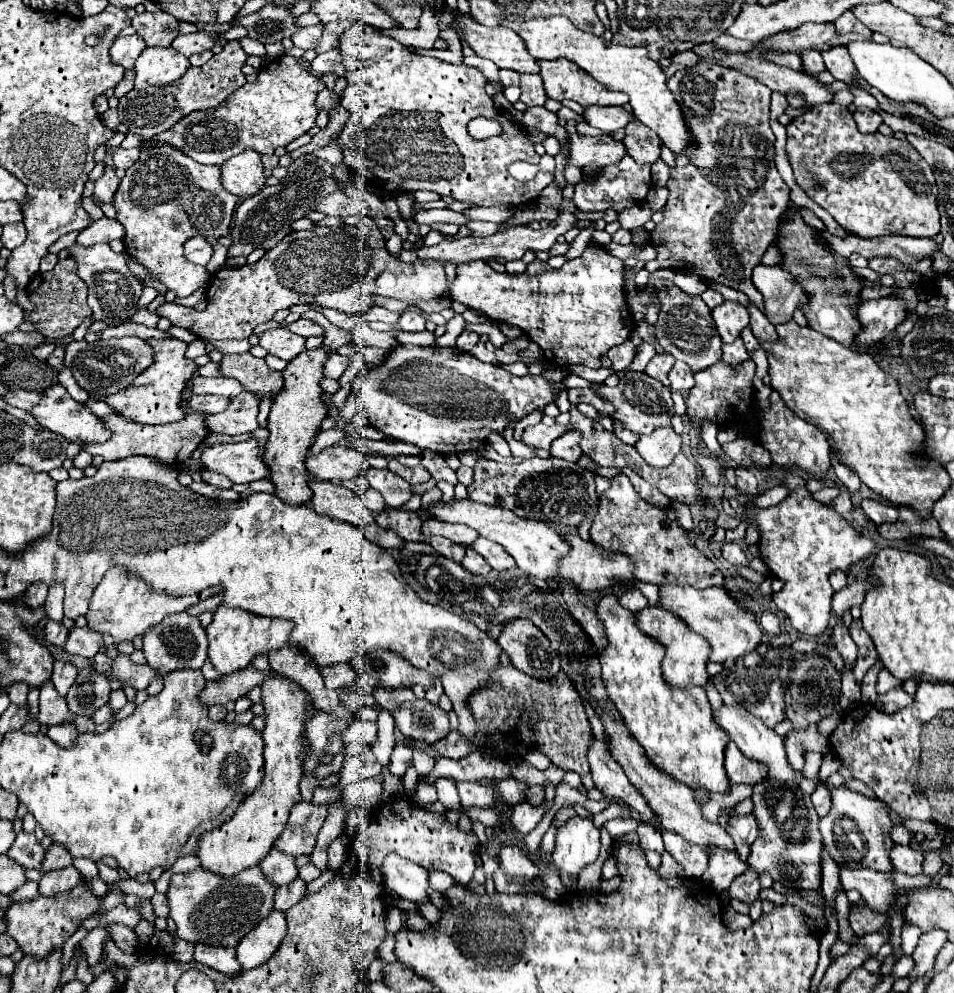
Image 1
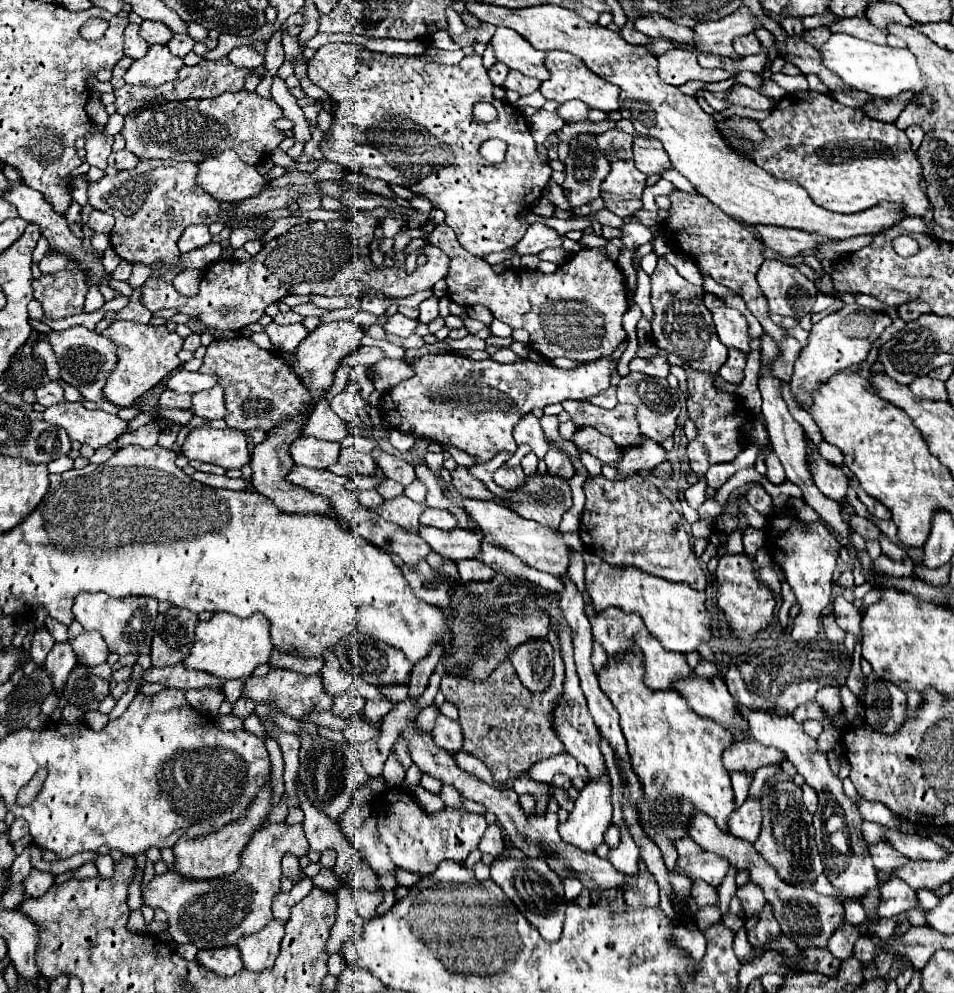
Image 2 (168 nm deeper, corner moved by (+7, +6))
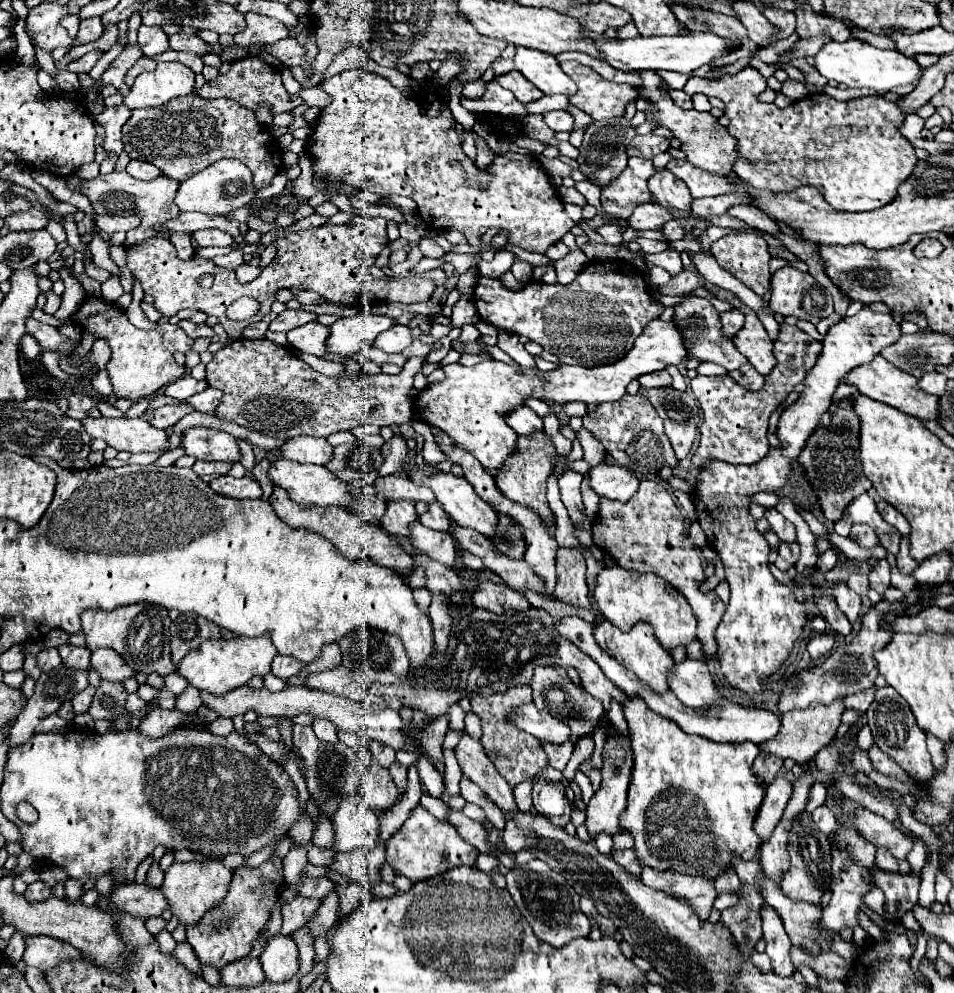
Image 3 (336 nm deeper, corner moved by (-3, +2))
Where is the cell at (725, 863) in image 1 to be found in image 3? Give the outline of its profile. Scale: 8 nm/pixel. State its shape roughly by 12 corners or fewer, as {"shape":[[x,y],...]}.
{"shape":[[645,866],[641,882],[687,898],[701,920],[717,898],[715,882],[703,874],[659,872]]}

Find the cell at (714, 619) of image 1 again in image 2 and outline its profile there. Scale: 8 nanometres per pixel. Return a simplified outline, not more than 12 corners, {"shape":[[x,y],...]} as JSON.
{"shape":[[583,552],[595,612],[639,612],[671,652],[711,640],[705,592]]}

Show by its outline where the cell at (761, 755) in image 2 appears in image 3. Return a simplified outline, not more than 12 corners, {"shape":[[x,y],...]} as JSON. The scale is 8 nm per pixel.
{"shape":[[813,704],[783,714],[761,754],[805,764],[835,738],[845,706]]}

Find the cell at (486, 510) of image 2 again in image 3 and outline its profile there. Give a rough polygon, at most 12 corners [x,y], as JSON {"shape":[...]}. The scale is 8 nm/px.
{"shape":[[403,470],[437,494],[457,526],[493,538],[495,510],[477,496],[467,478]]}

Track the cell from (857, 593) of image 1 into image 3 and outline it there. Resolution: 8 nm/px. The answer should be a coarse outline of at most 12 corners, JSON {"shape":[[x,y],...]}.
{"shape":[[901,538],[897,568],[911,574],[917,562],[909,556],[909,538]]}

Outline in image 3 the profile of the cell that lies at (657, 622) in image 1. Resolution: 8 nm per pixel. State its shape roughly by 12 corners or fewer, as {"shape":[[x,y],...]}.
{"shape":[[603,620],[597,644],[657,694],[669,692],[671,654],[647,622],[623,632]]}

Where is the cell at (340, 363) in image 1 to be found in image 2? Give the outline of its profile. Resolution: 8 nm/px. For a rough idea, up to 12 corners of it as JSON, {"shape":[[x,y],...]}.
{"shape":[[359,346],[347,354],[341,364],[371,364],[385,358],[377,346]]}

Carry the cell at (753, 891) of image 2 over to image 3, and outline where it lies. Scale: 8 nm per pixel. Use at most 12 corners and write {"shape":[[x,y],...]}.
{"shape":[[761,906],[765,952],[777,976],[795,970],[791,940],[771,906]]}

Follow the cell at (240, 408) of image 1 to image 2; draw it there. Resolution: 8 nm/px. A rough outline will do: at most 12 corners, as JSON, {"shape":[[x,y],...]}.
{"shape":[[223,388],[195,392],[191,412],[207,420],[225,418]]}

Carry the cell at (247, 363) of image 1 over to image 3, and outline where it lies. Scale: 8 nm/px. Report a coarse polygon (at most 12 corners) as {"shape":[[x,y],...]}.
{"shape":[[239,338],[205,380],[219,420],[273,438],[409,422],[399,376],[337,382],[283,346]]}

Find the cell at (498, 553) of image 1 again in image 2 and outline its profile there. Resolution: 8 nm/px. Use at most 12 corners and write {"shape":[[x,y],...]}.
{"shape":[[419,526],[419,536],[443,558],[475,558],[477,534]]}

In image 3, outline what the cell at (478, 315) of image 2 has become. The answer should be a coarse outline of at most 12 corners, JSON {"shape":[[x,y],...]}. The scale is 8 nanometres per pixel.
{"shape":[[497,328],[497,344],[519,366],[535,368],[519,336]]}

